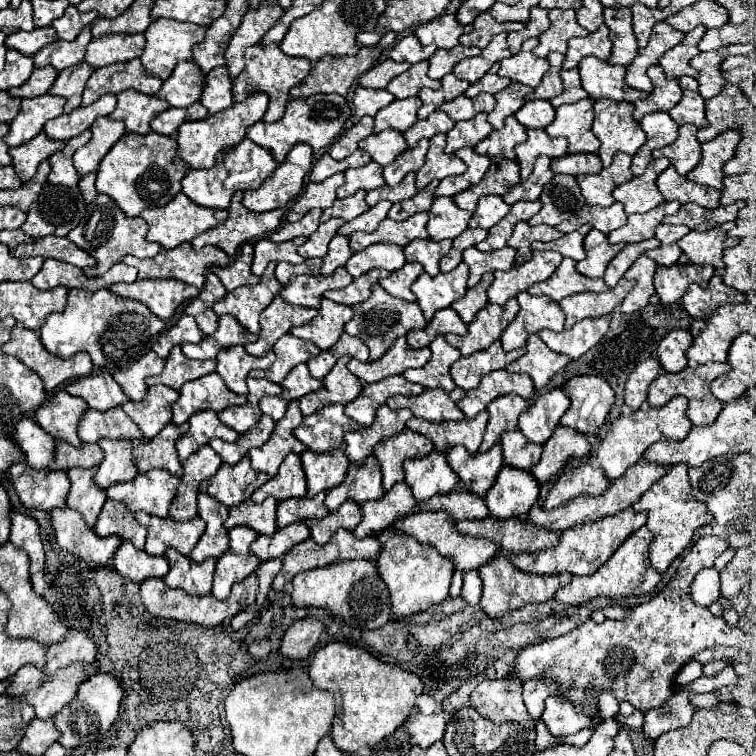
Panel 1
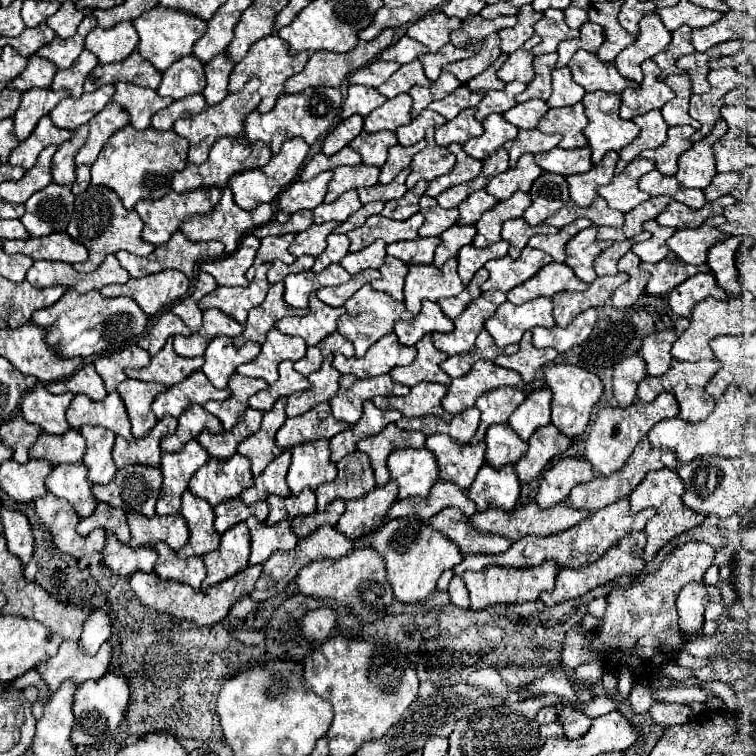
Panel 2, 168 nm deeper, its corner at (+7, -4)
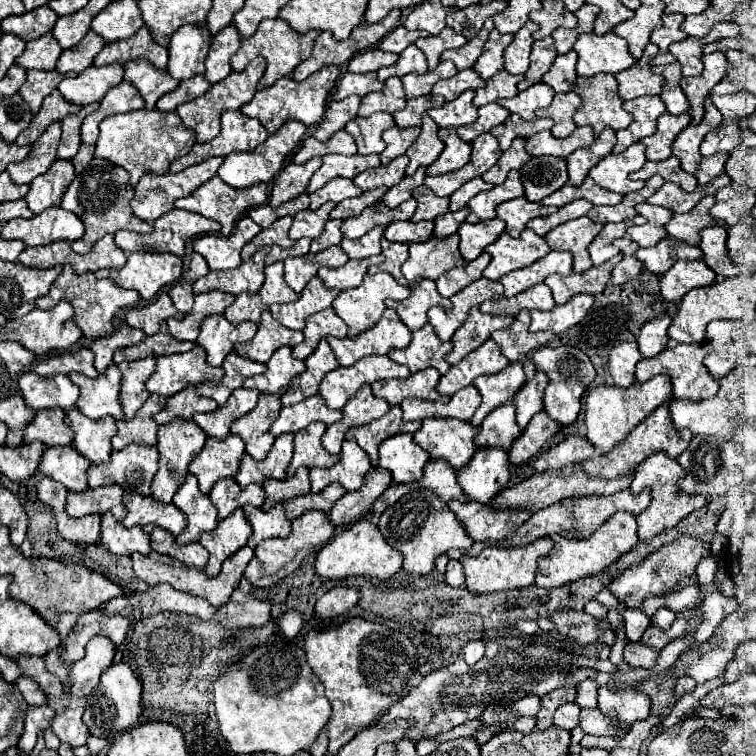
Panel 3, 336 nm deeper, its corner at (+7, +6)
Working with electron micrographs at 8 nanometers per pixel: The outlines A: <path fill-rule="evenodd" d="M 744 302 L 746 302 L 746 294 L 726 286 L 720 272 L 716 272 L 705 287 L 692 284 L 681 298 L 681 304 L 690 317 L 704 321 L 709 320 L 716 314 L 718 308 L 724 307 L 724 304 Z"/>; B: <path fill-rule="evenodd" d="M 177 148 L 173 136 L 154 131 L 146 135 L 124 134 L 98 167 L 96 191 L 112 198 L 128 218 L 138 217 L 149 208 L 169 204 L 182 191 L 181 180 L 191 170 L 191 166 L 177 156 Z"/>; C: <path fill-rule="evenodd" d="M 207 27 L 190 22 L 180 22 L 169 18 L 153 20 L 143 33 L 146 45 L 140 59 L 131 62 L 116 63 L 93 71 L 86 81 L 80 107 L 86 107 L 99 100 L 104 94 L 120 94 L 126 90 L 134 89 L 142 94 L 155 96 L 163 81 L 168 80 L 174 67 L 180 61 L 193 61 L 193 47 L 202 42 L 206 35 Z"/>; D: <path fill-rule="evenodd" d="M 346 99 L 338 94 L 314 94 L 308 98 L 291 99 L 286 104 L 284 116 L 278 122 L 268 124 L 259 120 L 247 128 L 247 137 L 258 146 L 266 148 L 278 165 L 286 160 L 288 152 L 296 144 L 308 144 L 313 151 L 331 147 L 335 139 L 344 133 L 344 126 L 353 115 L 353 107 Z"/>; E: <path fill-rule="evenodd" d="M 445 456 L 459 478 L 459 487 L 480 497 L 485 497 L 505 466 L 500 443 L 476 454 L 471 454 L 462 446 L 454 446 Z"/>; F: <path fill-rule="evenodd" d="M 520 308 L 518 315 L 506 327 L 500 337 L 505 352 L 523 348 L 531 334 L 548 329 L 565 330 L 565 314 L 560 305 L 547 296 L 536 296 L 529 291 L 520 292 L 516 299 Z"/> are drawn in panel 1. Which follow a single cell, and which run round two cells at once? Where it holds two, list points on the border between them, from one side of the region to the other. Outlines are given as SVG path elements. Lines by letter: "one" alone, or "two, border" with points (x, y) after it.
A: one
B: one
C: two, border (139, 59), (141, 65), (149, 73), (163, 80)
D: one
E: one
F: one

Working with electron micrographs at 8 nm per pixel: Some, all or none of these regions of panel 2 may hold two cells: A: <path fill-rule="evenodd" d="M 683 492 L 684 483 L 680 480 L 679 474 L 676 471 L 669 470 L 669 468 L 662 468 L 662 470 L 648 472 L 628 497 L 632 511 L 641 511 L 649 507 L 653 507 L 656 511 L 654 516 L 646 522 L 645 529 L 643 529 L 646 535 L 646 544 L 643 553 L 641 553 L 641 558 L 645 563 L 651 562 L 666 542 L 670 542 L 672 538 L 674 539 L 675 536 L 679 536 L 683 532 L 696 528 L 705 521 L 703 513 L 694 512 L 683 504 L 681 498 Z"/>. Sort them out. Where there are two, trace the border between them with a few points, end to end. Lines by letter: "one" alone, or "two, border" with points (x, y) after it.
A: one

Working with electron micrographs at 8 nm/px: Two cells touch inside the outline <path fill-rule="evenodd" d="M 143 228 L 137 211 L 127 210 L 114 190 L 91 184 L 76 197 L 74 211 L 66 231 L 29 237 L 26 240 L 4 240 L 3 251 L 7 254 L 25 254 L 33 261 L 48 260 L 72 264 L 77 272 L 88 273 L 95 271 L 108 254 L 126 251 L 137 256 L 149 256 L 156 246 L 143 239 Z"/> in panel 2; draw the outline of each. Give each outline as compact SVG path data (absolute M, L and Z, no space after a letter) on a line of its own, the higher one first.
M91 184L76 197L74 211L66 228L67 234L88 250L87 261L73 264L73 269L80 273L93 272L108 254L116 254L120 251L131 252L137 256L149 256L156 246L143 239L141 235L143 228L143 222L137 211L127 210L114 190Z
M66 231L26 240L4 240L3 251L7 254L25 254L33 261L60 261L72 265L84 263L88 258L87 248L73 240Z

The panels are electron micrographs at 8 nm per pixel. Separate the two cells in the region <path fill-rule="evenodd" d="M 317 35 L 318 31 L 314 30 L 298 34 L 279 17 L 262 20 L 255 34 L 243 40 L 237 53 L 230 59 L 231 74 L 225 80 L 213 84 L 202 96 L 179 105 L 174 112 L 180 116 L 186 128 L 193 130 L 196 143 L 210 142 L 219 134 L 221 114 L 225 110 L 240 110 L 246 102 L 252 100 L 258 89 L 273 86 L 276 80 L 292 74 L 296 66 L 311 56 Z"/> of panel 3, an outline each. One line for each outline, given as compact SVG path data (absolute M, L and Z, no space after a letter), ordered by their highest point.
M277 17L262 20L253 36L242 41L237 53L230 59L232 71L243 72L256 56L262 56L266 61L266 70L259 80L258 89L273 86L276 80L290 75L301 62L311 56L314 40L318 31L311 30L307 34L298 34L289 24Z
M256 56L255 59L247 65L245 71L231 71L231 74L229 74L225 80L213 84L208 92L189 102L184 102L176 108L174 112L180 116L182 124L195 133L196 143L210 142L214 136L219 134L221 114L224 113L225 110L240 110L246 102L252 100L255 93L258 92L259 80L263 77L265 70L266 61L262 56Z

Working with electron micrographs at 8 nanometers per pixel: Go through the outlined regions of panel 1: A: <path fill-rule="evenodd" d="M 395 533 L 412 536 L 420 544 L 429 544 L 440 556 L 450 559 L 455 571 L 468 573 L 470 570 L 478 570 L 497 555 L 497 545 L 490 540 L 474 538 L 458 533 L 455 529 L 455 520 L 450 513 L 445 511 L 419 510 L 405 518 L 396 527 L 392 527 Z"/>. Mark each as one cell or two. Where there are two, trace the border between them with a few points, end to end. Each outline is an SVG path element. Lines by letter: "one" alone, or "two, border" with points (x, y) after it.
A: one

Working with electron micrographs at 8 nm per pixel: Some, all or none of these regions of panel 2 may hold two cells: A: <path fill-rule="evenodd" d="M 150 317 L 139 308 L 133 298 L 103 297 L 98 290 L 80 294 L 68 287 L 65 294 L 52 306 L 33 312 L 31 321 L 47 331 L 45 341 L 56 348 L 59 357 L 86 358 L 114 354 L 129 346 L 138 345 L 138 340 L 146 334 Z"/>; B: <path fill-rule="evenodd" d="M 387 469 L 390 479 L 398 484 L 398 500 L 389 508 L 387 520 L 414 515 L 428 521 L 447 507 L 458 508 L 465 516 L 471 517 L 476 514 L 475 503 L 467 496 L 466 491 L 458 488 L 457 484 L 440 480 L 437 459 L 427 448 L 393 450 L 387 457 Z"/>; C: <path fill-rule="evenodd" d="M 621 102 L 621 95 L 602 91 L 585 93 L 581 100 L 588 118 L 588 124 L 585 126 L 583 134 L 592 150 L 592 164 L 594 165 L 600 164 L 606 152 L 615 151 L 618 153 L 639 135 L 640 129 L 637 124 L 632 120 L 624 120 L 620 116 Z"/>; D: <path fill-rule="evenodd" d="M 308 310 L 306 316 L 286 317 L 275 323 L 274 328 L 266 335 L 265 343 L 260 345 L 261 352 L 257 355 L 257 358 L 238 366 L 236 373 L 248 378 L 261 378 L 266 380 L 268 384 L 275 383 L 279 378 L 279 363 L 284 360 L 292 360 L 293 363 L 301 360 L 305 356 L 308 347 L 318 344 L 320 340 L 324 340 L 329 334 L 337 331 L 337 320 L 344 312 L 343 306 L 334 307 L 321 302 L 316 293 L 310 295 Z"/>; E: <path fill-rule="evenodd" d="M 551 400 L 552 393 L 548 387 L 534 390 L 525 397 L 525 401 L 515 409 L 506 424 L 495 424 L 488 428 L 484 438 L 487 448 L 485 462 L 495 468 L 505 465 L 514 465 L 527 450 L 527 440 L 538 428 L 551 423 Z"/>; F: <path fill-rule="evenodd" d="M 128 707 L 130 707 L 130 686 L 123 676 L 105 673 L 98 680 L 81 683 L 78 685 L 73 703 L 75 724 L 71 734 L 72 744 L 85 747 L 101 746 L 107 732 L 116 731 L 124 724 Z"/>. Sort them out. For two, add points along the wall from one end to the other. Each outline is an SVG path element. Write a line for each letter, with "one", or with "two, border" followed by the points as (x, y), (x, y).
A: one
B: two, border (439, 478), (423, 498), (412, 496), (398, 499)
C: one
D: two, border (274, 327), (282, 333), (299, 336), (308, 346)
E: two, border (508, 423), (516, 433), (526, 441)
F: one

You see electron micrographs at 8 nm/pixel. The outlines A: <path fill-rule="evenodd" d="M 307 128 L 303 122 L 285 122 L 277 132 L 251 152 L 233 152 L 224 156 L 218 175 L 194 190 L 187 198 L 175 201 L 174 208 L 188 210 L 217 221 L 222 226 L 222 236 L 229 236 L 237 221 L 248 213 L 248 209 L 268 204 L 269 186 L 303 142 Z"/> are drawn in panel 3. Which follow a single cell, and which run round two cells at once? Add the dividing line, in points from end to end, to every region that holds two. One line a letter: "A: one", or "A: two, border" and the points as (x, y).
A: two, border (218, 174), (226, 183), (233, 187), (244, 188), (261, 182), (268, 186)

